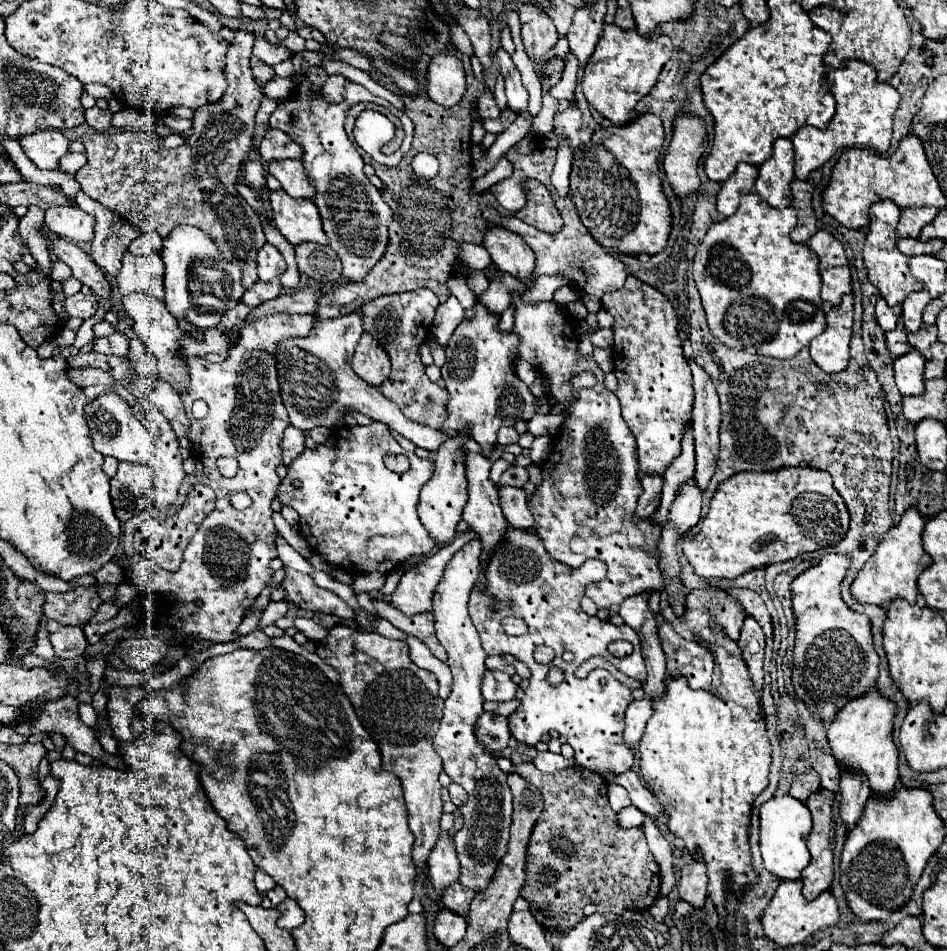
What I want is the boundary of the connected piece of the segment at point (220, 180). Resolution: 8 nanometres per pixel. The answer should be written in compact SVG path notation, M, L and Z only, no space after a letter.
M227 63L227 69L225 69L227 83L229 83L227 91L223 93L221 101L197 109L193 117L193 135L185 139L181 147L165 149L157 145L159 141L157 133L143 133L143 131L91 133L81 139L85 145L87 165L75 173L75 179L91 199L107 205L113 213L121 215L123 219L135 221L135 225L143 231L155 229L161 237L167 237L169 229L173 229L177 223L189 223L189 225L201 227L211 235L211 239L217 243L221 255L227 261L241 265L243 287L247 289L257 281L255 255L257 255L257 249L265 245L265 235L263 235L259 217L237 193L235 179L241 177L241 161L247 157L251 149L255 113L263 99L263 91L257 83L249 81L249 73L245 71L245 67L239 67L239 65L245 65L245 63Z

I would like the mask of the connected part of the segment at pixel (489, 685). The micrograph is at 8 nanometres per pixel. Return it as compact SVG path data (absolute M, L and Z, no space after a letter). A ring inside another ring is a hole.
M485 671L481 693L487 701L511 701L515 697L517 685L503 671Z

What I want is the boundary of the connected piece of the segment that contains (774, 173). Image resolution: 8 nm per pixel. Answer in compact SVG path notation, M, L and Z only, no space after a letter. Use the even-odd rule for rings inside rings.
M777 139L773 155L759 167L755 191L771 207L789 207L793 199L789 183L793 177L793 143L791 139Z

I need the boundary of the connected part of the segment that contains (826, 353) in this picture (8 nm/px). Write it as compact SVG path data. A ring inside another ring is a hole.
M845 295L839 305L835 305L827 313L827 327L825 331L811 341L811 357L813 361L825 371L825 373L839 373L847 367L849 361L849 339L851 339L851 327L853 327L853 295Z

